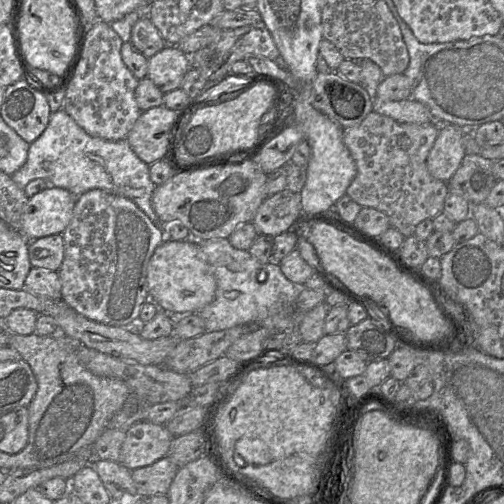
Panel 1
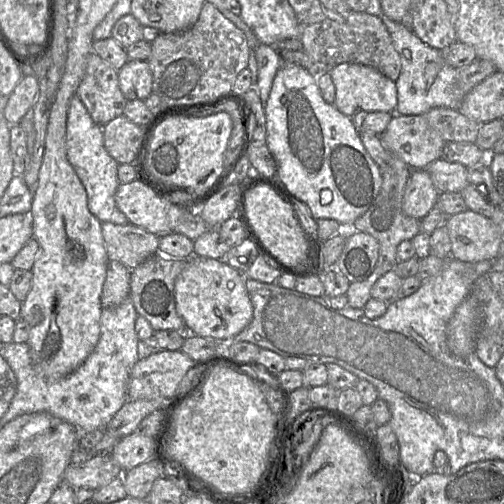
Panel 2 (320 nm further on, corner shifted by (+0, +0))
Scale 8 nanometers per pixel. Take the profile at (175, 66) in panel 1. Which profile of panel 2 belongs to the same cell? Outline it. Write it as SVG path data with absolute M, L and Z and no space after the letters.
M128 60L118 71L119 86L128 101L145 99L152 93L153 76L148 61Z

